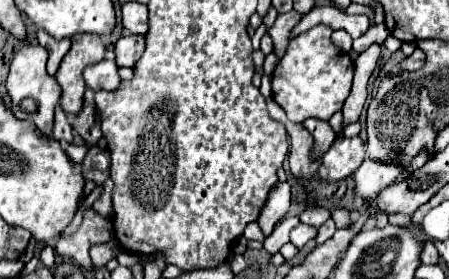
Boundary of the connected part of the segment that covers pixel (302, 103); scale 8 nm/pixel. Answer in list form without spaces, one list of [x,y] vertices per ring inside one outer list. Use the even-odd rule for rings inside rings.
[[[326,25],[312,27],[308,33],[302,33],[290,41],[286,55],[278,61],[272,75],[272,95],[274,101],[286,111],[288,119],[302,123],[308,117],[330,119],[336,111],[342,109],[346,97],[352,89],[354,65],[348,53],[340,51],[330,41],[332,29]]]

